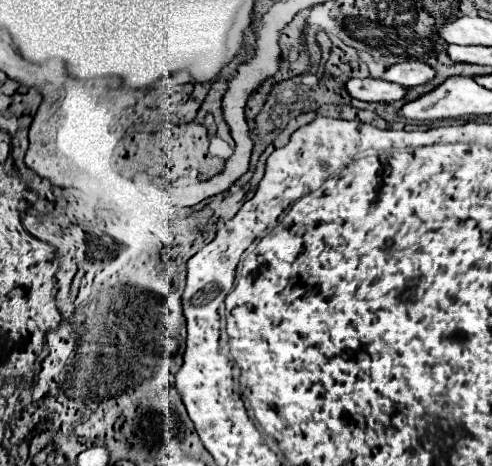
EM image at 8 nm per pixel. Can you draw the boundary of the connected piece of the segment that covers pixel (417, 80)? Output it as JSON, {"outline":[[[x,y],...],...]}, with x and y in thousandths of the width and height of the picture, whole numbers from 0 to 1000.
{"outline":[[[829,129],[829,133],[813,133],[813,137],[785,146],[785,155],[772,167],[785,176],[817,180],[817,185],[850,185],[882,167],[882,150],[862,133]]]}

